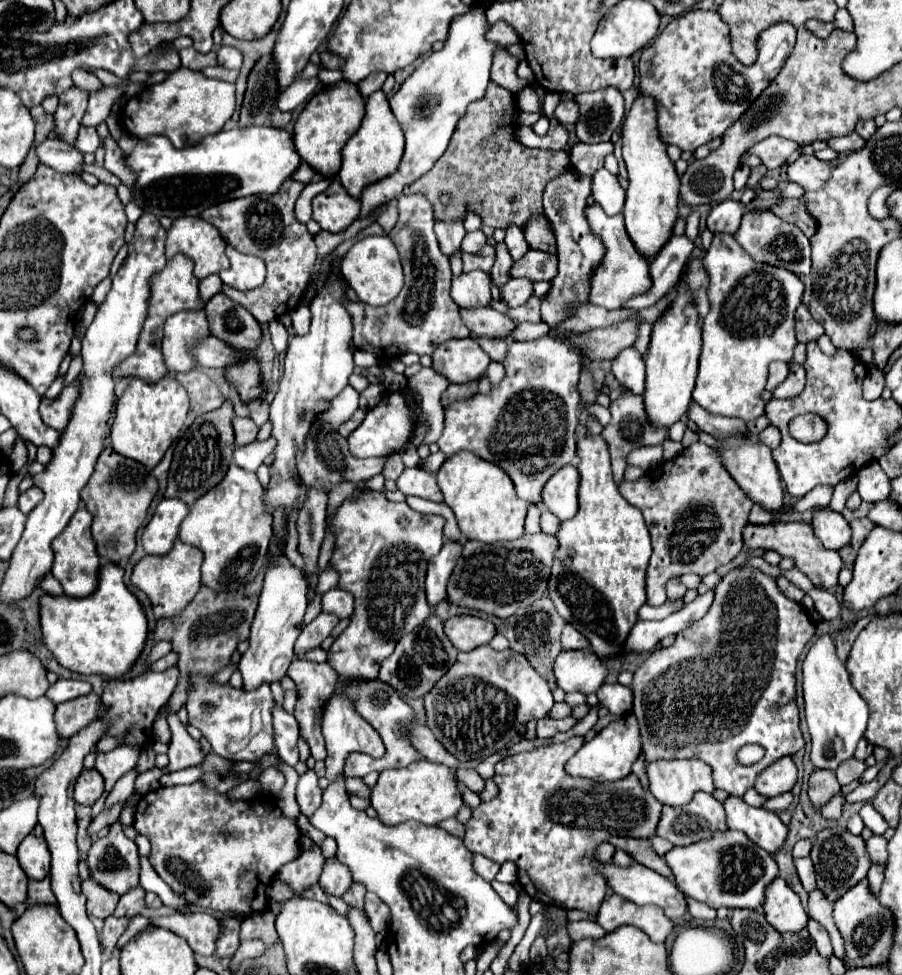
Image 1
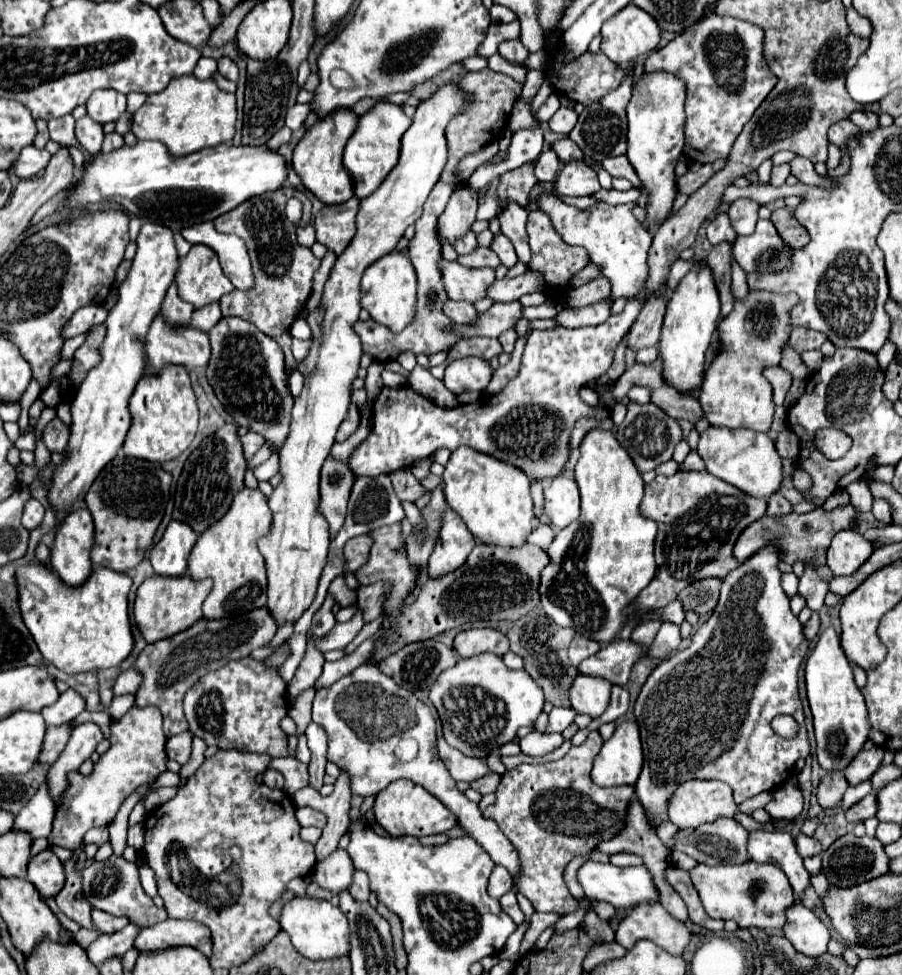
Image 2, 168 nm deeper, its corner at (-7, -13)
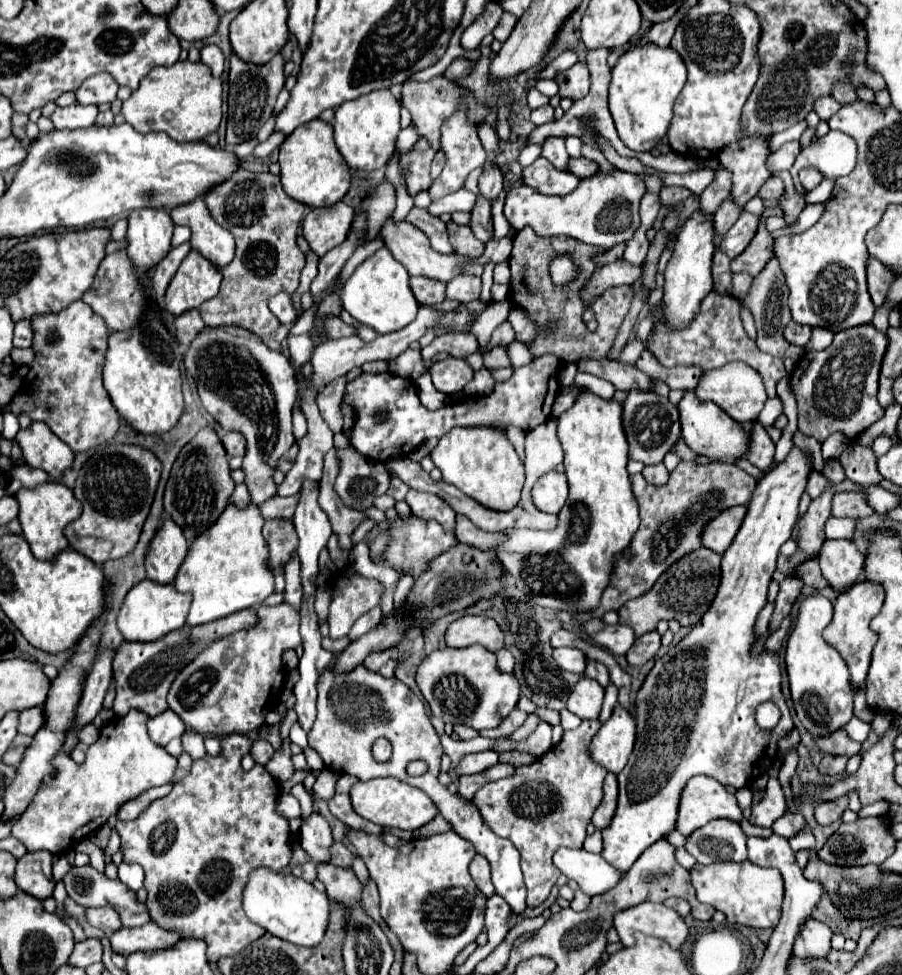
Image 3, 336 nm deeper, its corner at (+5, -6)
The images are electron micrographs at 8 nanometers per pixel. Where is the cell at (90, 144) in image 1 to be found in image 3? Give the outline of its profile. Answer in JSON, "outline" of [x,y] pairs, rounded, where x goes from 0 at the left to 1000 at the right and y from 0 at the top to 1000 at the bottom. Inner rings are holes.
{"outline":[[[81,105],[74,111],[63,109],[61,115],[57,117],[57,125],[61,131],[74,131],[74,133],[83,133],[83,131],[96,131],[103,129],[108,121],[108,109],[92,109],[88,105]]]}

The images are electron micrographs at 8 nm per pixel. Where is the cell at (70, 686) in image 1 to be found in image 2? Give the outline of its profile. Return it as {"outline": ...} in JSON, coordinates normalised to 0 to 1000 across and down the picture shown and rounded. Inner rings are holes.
{"outline":[[[74,707],[72,711],[68,711],[63,721],[48,727],[45,733],[50,735],[52,744],[68,744],[68,742],[81,739],[92,727],[94,727],[94,717],[81,707]]]}

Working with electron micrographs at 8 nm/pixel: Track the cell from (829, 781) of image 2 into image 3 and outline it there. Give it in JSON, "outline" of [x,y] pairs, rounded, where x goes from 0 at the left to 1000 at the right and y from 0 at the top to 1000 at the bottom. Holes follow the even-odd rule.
{"outline":[[[915,773],[912,779],[910,779],[910,784],[908,784],[908,790],[912,794],[932,794],[932,792],[937,792],[937,784],[939,784],[937,775]]]}

